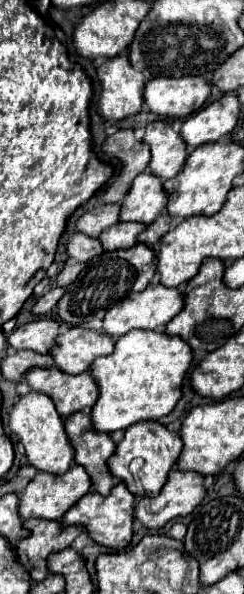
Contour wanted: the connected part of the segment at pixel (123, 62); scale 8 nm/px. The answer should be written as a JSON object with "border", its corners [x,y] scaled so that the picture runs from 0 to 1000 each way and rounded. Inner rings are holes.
{"border":[[[512,91],[406,111],[398,128],[422,148],[398,185],[422,199],[504,202],[586,182],[586,148],[611,131],[561,121]]]}

